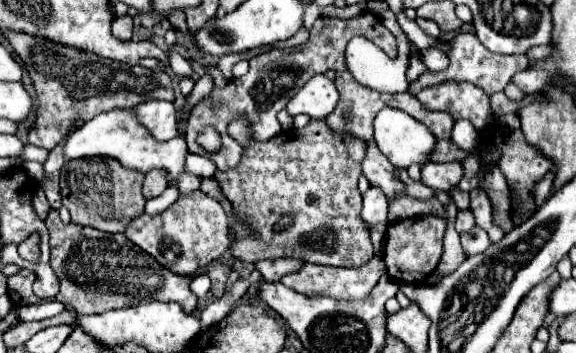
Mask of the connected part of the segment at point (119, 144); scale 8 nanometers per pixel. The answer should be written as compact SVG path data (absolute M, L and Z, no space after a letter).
M110 109L106 113L96 115L94 119L86 121L84 127L76 129L66 145L64 155L68 159L86 159L86 157L110 157L116 159L120 165L124 165L130 171L148 173L152 169L166 171L168 185L176 185L180 195L188 195L192 191L200 189L200 177L184 171L184 161L188 155L188 147L184 139L172 139L172 141L156 141L152 133L136 119L134 109Z

